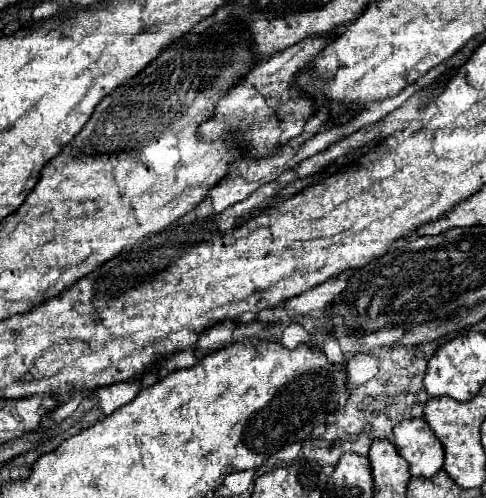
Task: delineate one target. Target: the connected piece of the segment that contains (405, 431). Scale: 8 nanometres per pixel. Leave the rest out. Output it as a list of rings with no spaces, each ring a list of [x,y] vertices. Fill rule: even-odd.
[[[424,418],[402,420],[394,426],[394,444],[408,462],[412,476],[434,476],[444,464],[444,448]]]

